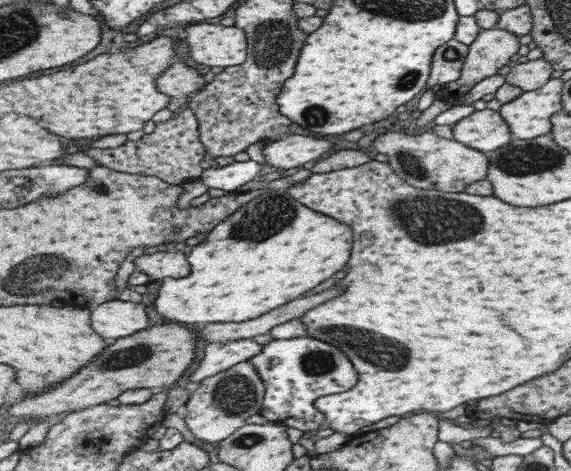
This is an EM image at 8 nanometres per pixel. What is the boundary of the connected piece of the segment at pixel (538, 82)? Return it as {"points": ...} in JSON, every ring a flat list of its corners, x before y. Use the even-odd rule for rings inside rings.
{"points":[[543,57,536,60,528,60,525,63,516,64,505,75,506,84,520,87,522,92,530,92,543,87,550,79,555,70,552,64]]}

